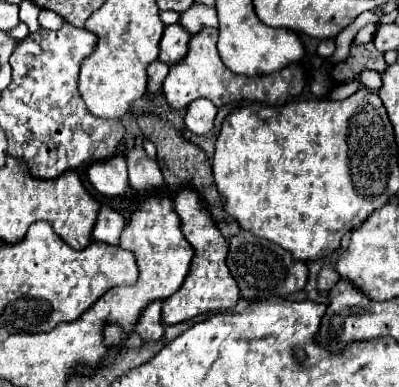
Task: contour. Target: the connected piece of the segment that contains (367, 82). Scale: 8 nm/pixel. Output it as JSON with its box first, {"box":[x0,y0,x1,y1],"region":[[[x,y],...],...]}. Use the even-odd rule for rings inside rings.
{"box":[360,70,382,90],"region":[[[362,70],[360,72],[360,82],[366,86],[366,88],[370,88],[370,90],[380,90],[380,86],[382,86],[382,80],[380,80],[380,74],[376,74],[376,72],[368,72],[368,70]]]}

